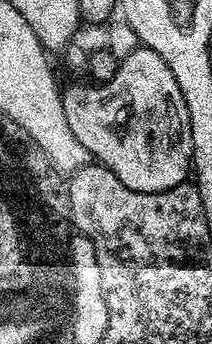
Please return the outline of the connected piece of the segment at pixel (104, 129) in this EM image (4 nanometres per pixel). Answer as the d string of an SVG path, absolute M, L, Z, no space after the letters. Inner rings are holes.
M148 48L148 104L132 104L126 98L104 100L103 87L83 88L80 84L65 87L60 93L62 110L66 114L66 126L70 126L74 138L86 146L89 157L116 175L122 186L130 186L135 192L165 192L189 179L192 168L192 131L190 114L186 110L186 98L178 90L178 82L158 58L153 48Z

